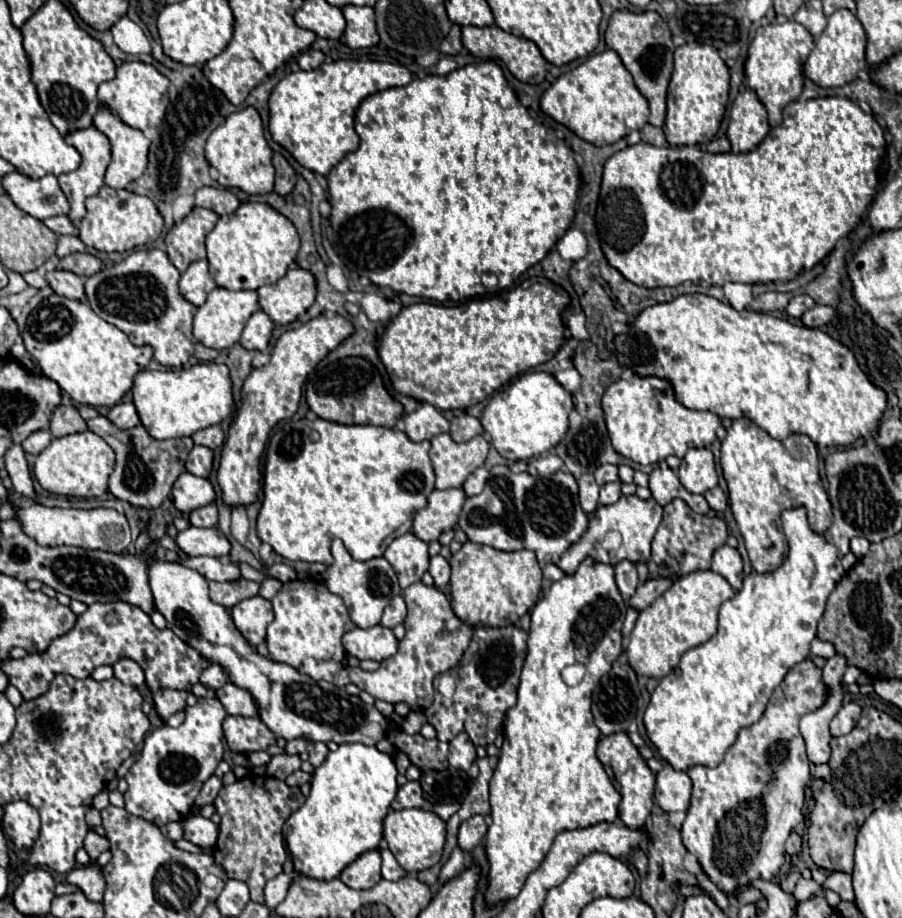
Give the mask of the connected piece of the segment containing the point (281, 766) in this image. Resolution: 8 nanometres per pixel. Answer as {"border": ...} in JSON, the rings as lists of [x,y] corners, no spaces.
{"border":[[[275,755],[267,765],[267,775],[275,779],[285,779],[299,767],[301,767],[301,759],[297,755]]]}

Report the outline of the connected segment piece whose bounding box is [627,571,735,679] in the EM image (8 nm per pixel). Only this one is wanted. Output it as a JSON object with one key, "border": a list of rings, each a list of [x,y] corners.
{"border":[[[693,571],[685,577],[679,577],[663,595],[659,595],[639,613],[627,645],[629,665],[637,675],[655,679],[665,677],[673,667],[677,667],[687,649],[709,641],[717,633],[719,607],[733,595],[733,587],[713,571]]]}

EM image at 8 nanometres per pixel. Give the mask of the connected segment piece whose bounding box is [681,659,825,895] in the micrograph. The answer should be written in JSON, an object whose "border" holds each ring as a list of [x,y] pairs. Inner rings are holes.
{"border":[[[811,659],[797,663],[773,691],[763,717],[739,731],[737,741],[717,767],[693,765],[687,769],[693,781],[693,795],[691,811],[687,811],[681,827],[683,845],[697,857],[703,871],[723,893],[729,895],[737,885],[747,885],[755,877],[771,881],[779,873],[785,861],[783,845],[793,827],[803,821],[805,787],[812,780],[810,761],[799,733],[799,719],[803,713],[821,707],[823,699],[825,685],[821,681],[821,669]],[[773,745],[783,749],[783,757],[777,763],[769,763]]]}

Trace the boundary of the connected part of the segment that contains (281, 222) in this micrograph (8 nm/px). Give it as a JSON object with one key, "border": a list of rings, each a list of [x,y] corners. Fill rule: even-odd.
{"border":[[[243,203],[235,213],[219,217],[213,231],[207,235],[207,261],[211,279],[217,287],[243,291],[259,289],[277,283],[295,261],[299,251],[297,229],[287,217],[281,217],[265,203]]]}

